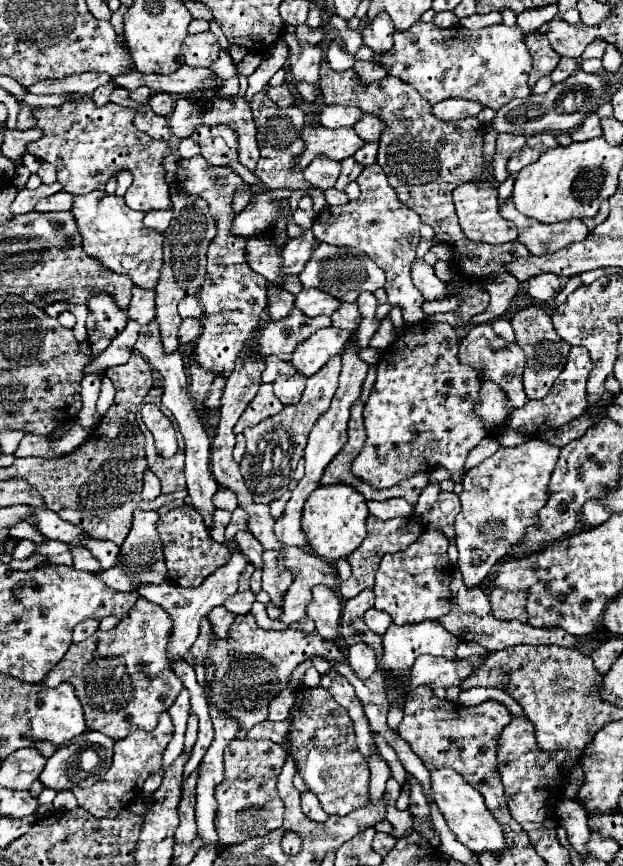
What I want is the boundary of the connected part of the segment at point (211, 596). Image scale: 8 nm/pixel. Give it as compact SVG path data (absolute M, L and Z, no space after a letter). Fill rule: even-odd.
M233 551L231 553L231 561L225 565L225 567L219 567L213 575L209 575L209 579L205 579L205 583L201 587L191 587L191 589L181 589L181 587L173 587L173 583L165 581L161 585L155 585L155 583L143 583L143 585L137 585L135 591L149 599L151 603L157 603L161 605L173 619L173 633L171 633L171 639L169 639L169 645L167 645L167 653L169 655L175 655L175 657L183 657L185 651L189 651L189 647L195 643L197 635L199 635L199 623L201 619L205 617L205 613L209 613L213 607L217 605L223 605L223 601L231 595L237 593L237 587L239 587L239 575L243 571L243 567L247 565L245 561L245 555L241 555L241 551Z

